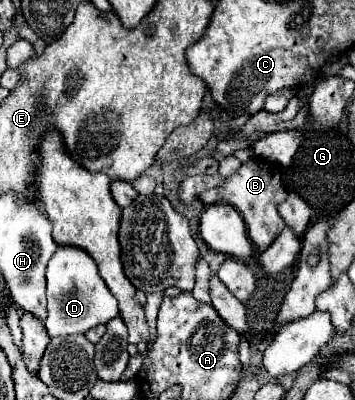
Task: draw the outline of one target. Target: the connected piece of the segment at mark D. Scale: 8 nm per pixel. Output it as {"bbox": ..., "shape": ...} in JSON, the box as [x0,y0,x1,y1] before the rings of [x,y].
{"bbox":[46,245,118,337],"shape":[[[60,245],[52,259],[48,261],[46,271],[48,281],[48,317],[46,317],[46,331],[50,337],[58,335],[76,335],[86,333],[96,325],[108,323],[112,317],[118,315],[116,299],[110,295],[104,279],[98,273],[98,267],[90,255],[72,245]]]}

